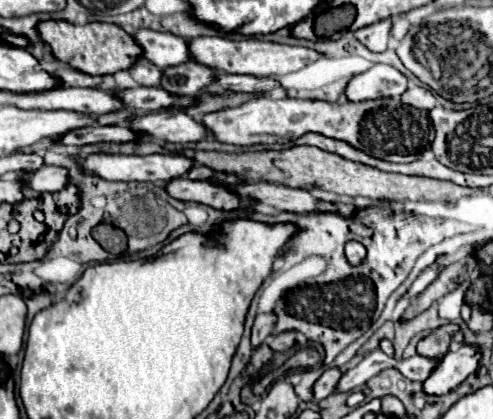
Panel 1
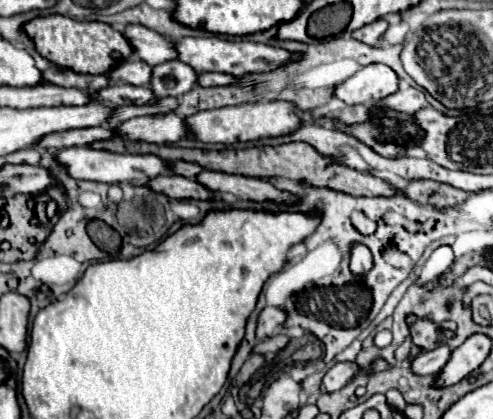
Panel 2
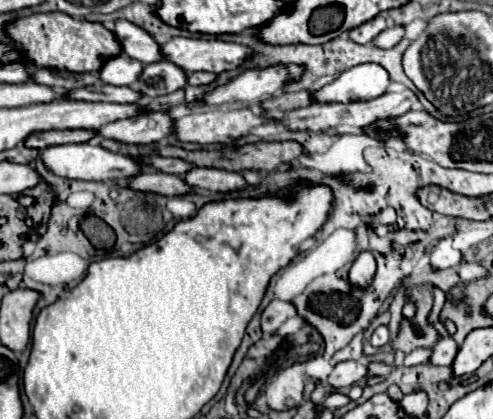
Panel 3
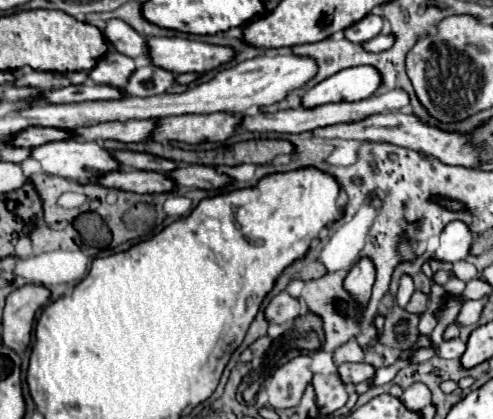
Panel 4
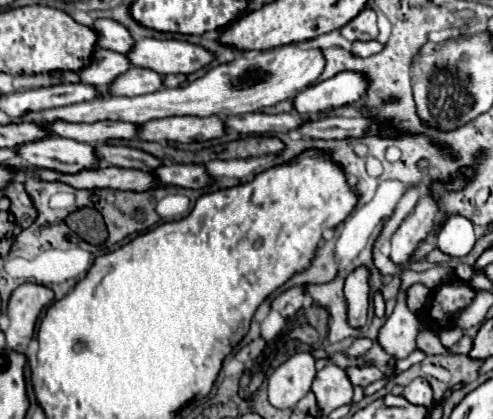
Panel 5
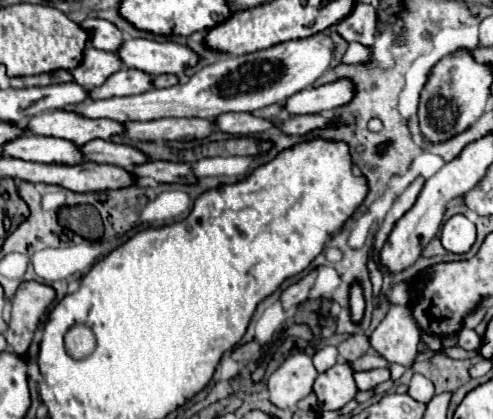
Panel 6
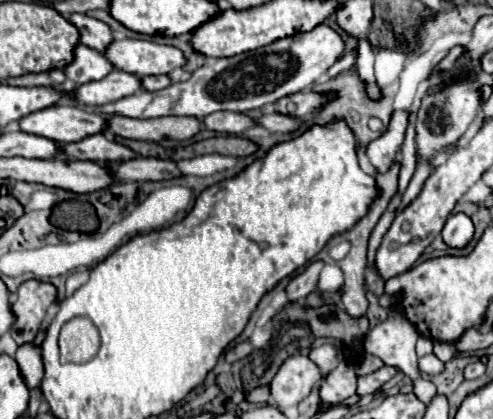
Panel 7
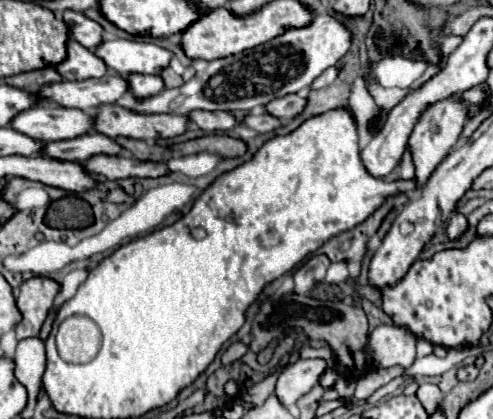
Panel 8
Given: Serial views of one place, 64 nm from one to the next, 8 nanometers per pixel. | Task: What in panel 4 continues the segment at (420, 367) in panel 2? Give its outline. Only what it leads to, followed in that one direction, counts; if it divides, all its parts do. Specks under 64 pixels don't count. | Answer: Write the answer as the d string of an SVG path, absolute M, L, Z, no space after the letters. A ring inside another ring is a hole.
M450 340L450 342L442 342L442 346L438 348L438 356L442 358L460 358L466 350L466 342L462 340Z

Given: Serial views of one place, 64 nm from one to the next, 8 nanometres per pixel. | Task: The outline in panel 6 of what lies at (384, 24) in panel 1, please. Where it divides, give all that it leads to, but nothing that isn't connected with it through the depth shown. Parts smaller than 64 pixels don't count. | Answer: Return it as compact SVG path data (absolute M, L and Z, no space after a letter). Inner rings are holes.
M356 2L352 16L346 16L336 24L338 34L348 42L360 42L362 46L372 46L376 38L376 10L372 4Z

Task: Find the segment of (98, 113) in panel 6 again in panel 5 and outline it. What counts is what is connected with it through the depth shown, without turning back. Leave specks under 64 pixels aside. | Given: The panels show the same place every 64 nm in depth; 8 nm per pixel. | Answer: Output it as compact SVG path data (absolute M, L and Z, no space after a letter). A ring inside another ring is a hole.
M286 44L266 52L242 52L238 58L226 64L210 68L204 76L178 88L160 88L160 92L144 96L110 96L104 94L96 100L70 104L64 108L52 108L44 112L26 114L26 120L36 124L52 122L56 118L68 122L98 122L98 120L122 120L132 124L144 124L154 118L166 116L240 116L266 106L274 106L282 100L292 100L300 90L318 80L324 70L324 54L320 48L302 48L300 44Z

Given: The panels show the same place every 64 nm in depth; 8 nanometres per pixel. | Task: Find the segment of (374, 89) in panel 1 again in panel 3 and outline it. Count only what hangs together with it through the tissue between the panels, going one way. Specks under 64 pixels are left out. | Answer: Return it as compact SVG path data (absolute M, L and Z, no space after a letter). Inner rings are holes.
M360 64L344 74L340 74L334 82L312 92L312 100L326 102L354 102L354 100L372 100L382 96L390 86L388 72L378 64Z

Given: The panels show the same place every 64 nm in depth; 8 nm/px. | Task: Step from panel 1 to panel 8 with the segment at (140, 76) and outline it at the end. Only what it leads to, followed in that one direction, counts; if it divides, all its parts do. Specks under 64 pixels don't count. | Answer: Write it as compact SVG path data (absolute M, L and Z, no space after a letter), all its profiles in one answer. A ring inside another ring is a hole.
M68 40L68 56L64 64L54 66L64 80L86 80L86 78L102 78L106 74L106 64L88 48L78 44L76 40Z

